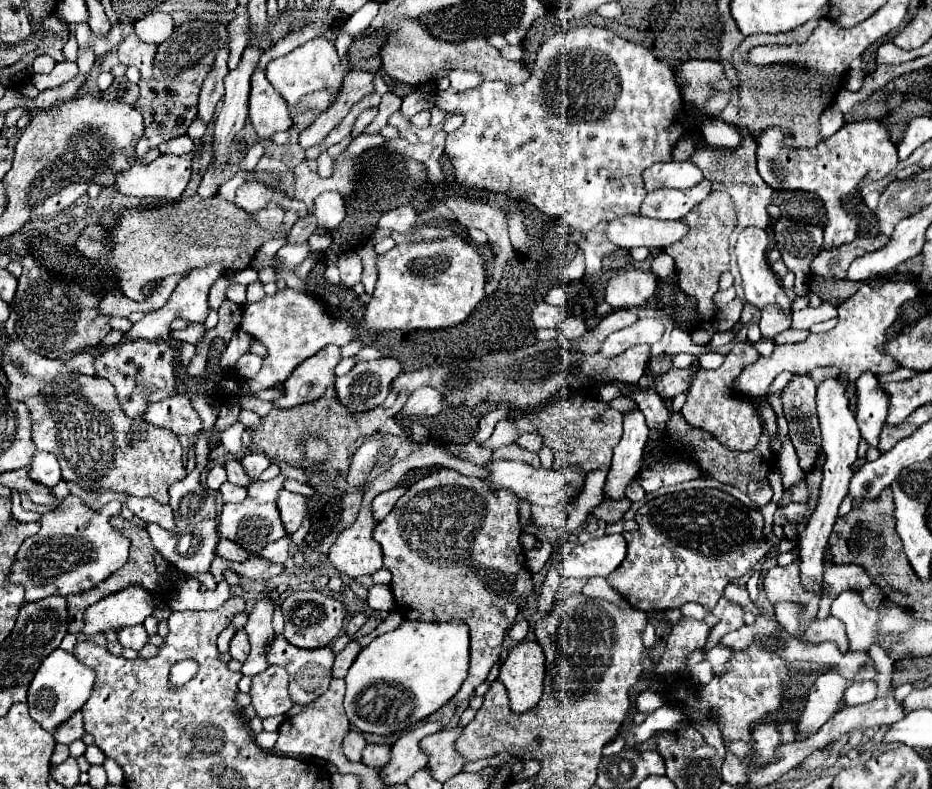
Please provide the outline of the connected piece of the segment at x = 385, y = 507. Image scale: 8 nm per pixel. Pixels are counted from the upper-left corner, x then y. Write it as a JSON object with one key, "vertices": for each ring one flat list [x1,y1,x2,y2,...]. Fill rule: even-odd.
{"vertices":[[393,487,393,489,389,489,389,491,385,491,385,493,381,493,381,495,377,495,375,499,373,499,373,503,371,503,371,509,373,509,373,517,375,517,375,521,381,521,381,519,385,519,385,515,393,509,393,505,395,505,395,501,403,495,407,491,407,487]]}

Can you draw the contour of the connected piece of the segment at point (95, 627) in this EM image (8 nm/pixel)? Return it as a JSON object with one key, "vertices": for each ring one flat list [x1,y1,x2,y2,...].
{"vertices":[[131,585,129,589,121,589,113,593,113,597,103,597,101,601,93,603,85,611,85,629,83,631,87,635,93,635,93,633,105,633,107,629,119,629,125,625,139,625,151,613,153,613,153,595,141,585]]}

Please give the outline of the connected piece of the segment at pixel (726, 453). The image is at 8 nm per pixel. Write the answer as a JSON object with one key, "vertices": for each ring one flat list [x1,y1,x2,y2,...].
{"vertices":[[759,397,759,399,751,399,757,413,759,413,759,419,761,419,761,425,763,425,763,433,761,433,761,439,757,443,757,447,753,451,747,451,747,453,741,453,741,451,729,451,727,447,719,445,719,441,715,441,715,437,711,433,705,433,703,429,693,429,693,425,689,425,683,417,681,417,681,411,673,411,673,417,669,421,669,429,667,429,667,449,673,449,673,437,677,437,677,441,681,441,681,445,685,445,685,453,689,453,689,461,693,461,705,477,711,477,711,479,717,479,721,483,727,483,727,485,733,485,737,487,739,491,743,491,755,505,763,507,767,503,771,503,771,497,773,497,773,489,767,481,767,473,773,468,773,462,775,461,775,454,772,452,771,443,773,443,773,437,777,435,777,415,773,411,773,407,767,403,767,399]]}

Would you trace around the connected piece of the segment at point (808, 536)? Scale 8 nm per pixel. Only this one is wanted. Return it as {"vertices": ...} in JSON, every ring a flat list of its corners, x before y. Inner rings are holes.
{"vertices":[[825,379,817,387,817,417,819,417,819,429,823,437,823,453,825,453,825,465,823,465,823,483,821,483,821,497,817,501,817,507,813,515,809,517,809,523,805,531,799,535,799,559,801,559,801,585,807,591,821,591,821,577,823,577,823,563,825,563,825,547,827,539,831,535,831,529,837,521,837,509,841,501,847,495,847,485,853,475,853,463,857,459,857,445,861,439,855,413,849,409,849,399,845,397,845,385,841,379]]}

